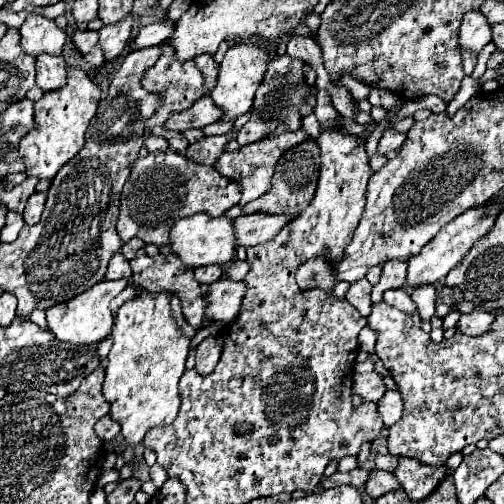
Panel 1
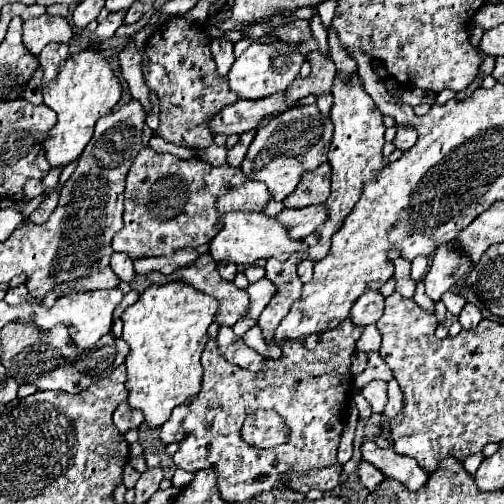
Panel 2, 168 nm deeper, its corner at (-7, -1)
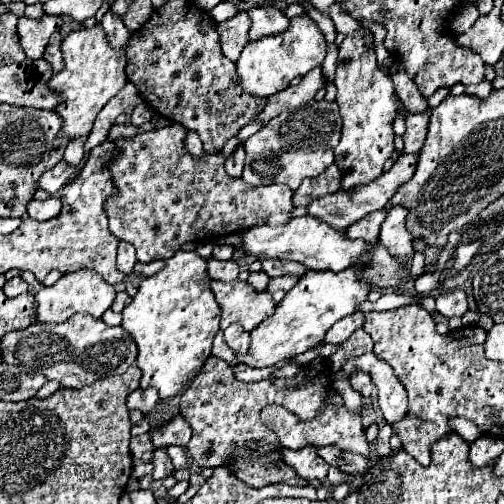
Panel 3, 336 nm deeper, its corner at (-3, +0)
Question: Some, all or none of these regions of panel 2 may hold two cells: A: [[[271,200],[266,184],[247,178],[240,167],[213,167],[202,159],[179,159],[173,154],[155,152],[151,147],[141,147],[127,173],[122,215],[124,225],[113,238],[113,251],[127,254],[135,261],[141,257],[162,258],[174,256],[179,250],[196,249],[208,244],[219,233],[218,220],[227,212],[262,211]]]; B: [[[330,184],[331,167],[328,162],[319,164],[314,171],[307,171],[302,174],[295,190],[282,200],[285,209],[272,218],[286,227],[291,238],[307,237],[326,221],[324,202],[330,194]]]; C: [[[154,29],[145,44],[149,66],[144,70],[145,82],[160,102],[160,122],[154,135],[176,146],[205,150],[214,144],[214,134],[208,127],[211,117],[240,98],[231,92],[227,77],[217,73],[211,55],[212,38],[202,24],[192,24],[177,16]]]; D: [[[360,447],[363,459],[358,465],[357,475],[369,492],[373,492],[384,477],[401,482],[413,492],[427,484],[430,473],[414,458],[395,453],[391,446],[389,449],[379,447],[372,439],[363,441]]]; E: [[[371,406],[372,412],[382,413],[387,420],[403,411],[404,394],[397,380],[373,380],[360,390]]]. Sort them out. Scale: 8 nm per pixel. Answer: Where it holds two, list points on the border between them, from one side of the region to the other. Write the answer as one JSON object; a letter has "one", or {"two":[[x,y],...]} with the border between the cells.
{"A":"one","B":{"two":[[323,204],[318,203],[285,209]]},"C":"one","D":{"two":[[362,461],[370,462],[385,476]]},"E":{"two":[[388,382],[386,385],[387,400],[382,413]]}}

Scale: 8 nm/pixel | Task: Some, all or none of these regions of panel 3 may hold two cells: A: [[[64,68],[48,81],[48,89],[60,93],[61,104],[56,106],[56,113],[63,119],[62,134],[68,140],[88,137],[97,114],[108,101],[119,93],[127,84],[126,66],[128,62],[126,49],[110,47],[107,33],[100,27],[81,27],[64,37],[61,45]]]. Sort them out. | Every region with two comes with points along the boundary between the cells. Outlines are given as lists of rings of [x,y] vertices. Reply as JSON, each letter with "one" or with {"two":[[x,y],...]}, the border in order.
{"A":"one"}

